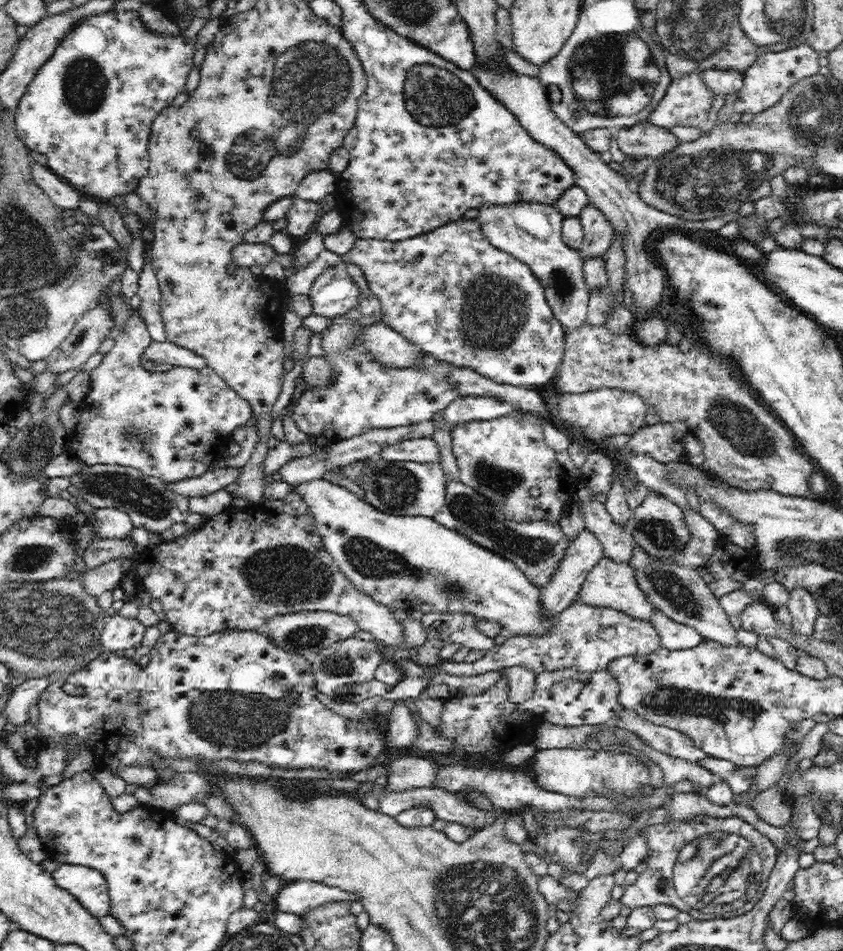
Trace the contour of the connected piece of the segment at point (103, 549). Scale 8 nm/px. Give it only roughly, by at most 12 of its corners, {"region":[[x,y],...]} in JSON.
{"region":[[97,536],[84,552],[83,574],[98,565],[139,555],[132,540]]}

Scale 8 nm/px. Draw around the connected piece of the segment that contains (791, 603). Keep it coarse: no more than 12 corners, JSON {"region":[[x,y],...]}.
{"region":[[796,585],[786,603],[793,627],[814,634],[820,615],[814,595]]}

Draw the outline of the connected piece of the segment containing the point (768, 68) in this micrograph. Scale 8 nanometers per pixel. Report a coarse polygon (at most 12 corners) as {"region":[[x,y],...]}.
{"region":[[808,43],[762,52],[745,72],[733,112],[775,107],[820,70]]}

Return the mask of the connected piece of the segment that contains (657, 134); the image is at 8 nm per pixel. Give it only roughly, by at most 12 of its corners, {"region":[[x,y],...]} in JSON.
{"region":[[648,122],[618,130],[627,158],[652,162],[681,145],[673,130]]}

